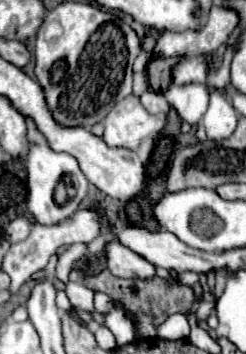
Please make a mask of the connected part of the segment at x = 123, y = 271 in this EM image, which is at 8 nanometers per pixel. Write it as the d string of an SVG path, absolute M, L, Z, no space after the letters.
M108 241L104 247L104 259L106 259L106 269L116 275L116 277L152 277L154 275L154 265L124 247L118 241Z

